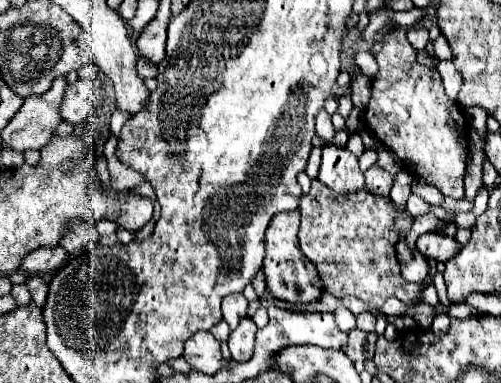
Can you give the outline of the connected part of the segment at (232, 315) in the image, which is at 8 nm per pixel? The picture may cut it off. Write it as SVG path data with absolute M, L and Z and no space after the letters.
M230 294L222 300L222 318L230 324L230 328L236 328L240 318L246 316L246 308L248 308L248 300L242 294L238 296Z

